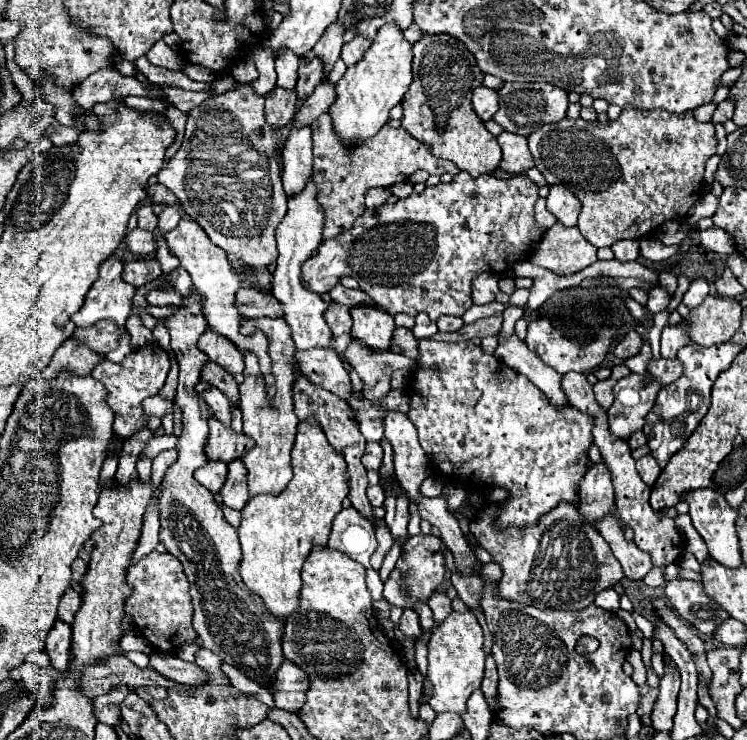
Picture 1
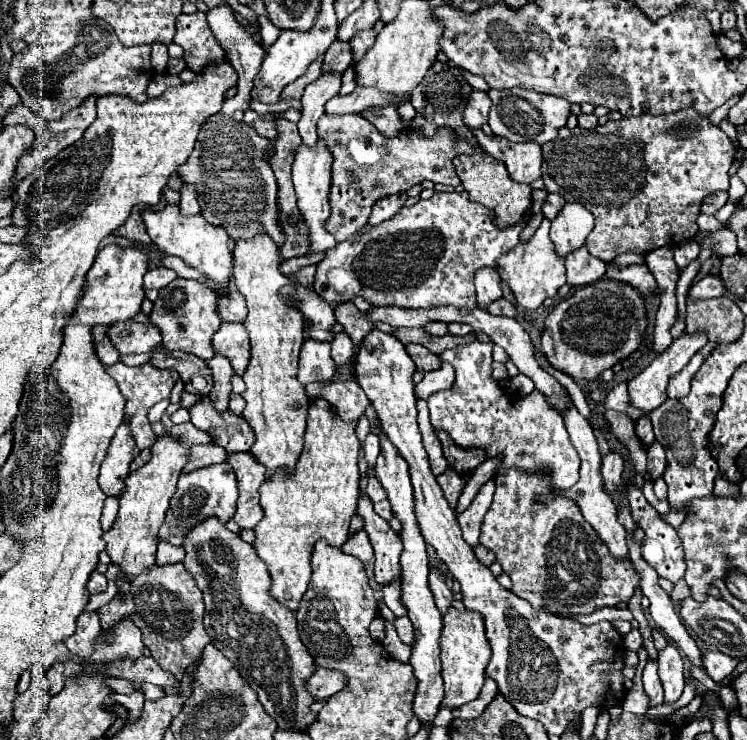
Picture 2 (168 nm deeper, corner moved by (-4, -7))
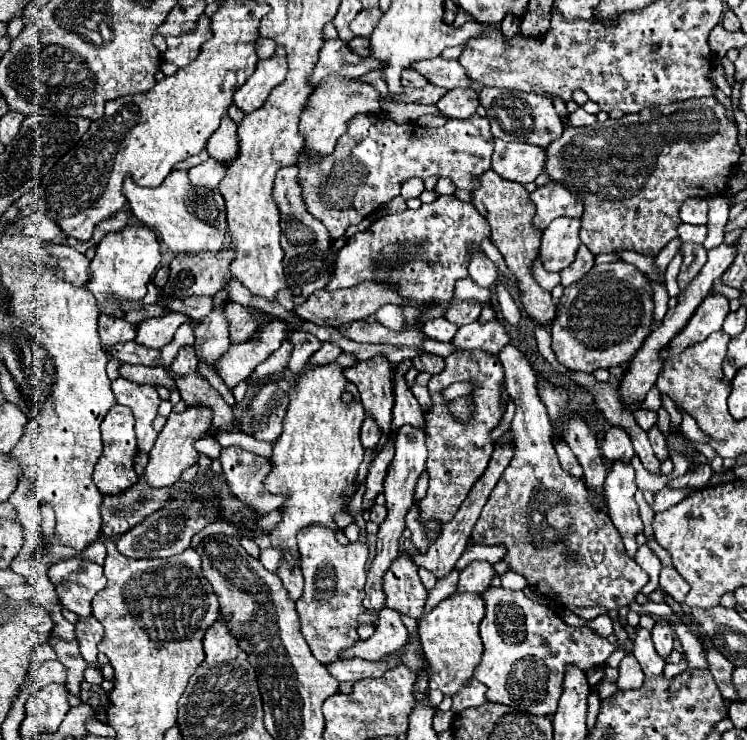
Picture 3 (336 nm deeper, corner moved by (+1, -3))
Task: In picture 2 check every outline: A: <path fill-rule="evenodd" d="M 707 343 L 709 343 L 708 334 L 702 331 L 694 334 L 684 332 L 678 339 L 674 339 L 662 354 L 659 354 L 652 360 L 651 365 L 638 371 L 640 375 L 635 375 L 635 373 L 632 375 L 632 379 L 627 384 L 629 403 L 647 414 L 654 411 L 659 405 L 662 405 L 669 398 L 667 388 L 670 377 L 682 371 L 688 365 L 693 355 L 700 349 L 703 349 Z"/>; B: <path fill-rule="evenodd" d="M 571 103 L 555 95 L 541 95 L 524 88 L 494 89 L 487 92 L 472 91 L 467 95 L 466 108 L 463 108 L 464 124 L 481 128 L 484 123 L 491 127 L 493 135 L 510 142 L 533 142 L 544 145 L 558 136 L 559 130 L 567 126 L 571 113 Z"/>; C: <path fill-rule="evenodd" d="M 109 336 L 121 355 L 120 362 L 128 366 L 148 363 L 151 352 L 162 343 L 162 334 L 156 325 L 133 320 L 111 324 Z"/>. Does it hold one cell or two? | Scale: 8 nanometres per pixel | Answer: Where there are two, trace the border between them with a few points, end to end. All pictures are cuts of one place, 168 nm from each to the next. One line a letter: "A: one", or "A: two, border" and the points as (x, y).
A: one
B: two, border (487, 92), (490, 100), (487, 122)
C: two, border (150, 352), (131, 353), (121, 356)

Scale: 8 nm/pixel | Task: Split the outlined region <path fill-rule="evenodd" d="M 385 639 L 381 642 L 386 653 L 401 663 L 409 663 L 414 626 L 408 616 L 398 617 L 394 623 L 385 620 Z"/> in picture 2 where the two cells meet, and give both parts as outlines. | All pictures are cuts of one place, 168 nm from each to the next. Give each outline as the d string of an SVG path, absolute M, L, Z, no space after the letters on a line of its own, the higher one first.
M408 616L398 617L393 623L395 630L398 632L398 637L400 641L405 643L405 645L411 645L414 641L414 626Z
M387 620L385 621L385 639L381 643L386 653L388 653L389 657L392 657L392 659L396 659L396 661L409 663L410 655L412 654L411 645L402 643L394 625Z

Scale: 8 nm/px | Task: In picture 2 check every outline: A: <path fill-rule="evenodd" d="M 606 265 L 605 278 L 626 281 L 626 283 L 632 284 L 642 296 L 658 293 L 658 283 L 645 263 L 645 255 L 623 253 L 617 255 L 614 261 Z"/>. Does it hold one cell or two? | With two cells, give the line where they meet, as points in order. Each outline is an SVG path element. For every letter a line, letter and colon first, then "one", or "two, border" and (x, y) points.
A: two, border (644, 262), (625, 266), (611, 263)

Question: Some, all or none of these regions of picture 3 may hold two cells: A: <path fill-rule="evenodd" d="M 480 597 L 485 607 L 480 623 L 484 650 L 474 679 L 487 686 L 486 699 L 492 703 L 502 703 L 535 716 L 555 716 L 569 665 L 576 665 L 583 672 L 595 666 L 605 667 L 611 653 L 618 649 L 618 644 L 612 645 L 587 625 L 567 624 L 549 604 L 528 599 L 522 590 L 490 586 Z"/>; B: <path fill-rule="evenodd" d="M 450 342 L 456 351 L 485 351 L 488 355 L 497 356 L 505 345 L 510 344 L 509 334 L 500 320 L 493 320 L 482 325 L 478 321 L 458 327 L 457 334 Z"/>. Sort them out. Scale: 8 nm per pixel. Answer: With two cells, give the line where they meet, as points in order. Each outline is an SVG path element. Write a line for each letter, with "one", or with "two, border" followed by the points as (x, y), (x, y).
A: one
B: one

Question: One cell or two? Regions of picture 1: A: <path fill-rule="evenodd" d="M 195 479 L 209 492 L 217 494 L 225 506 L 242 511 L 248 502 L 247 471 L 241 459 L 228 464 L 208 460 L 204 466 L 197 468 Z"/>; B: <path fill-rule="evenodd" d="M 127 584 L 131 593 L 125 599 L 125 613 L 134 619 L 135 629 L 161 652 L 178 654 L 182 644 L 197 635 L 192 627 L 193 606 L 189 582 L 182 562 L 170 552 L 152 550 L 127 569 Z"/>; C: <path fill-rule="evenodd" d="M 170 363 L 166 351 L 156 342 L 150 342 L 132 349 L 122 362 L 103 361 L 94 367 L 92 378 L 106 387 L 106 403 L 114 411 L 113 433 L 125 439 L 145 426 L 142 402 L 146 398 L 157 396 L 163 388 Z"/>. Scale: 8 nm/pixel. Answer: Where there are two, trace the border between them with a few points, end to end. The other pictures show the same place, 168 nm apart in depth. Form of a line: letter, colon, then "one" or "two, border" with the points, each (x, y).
A: two, border (227, 464), (225, 480), (219, 491)
B: one
C: one

